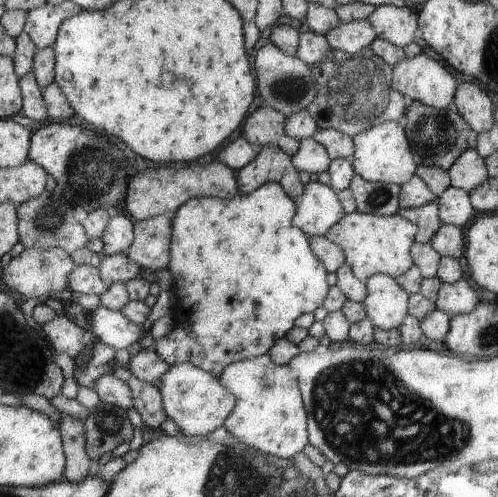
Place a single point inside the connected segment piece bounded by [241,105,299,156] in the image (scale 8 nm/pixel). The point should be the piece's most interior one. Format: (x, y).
(265, 126)

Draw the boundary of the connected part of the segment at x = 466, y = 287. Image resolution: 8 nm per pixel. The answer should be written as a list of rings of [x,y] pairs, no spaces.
[[[465,279],[443,283],[435,302],[436,309],[443,310],[451,317],[469,313],[480,301],[476,292]]]

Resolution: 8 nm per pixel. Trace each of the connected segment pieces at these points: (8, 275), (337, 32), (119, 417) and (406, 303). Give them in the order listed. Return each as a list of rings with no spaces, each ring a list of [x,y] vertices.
[[[24,249],[14,257],[5,269],[5,281],[14,294],[20,298],[42,296],[46,292],[56,292],[67,288],[68,275],[76,268],[74,259],[62,249]]]
[[[368,19],[341,22],[340,26],[329,30],[325,35],[332,49],[343,50],[348,54],[369,47],[378,37],[375,27]]]
[[[101,400],[84,421],[88,456],[95,459],[122,442],[129,443],[135,432],[130,421],[126,409]]]
[[[378,273],[365,282],[367,293],[362,300],[372,324],[382,330],[398,328],[410,308],[410,295],[391,275]]]

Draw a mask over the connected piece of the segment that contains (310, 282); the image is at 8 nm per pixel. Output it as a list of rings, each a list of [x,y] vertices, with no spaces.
[[[269,182],[260,185],[258,189],[250,194],[236,195],[230,200],[218,200],[218,198],[194,198],[186,201],[171,216],[171,230],[174,236],[171,237],[171,262],[168,270],[172,273],[174,284],[172,290],[177,296],[177,306],[184,309],[189,321],[188,328],[174,328],[165,336],[155,340],[152,349],[169,365],[178,363],[192,363],[195,367],[208,371],[210,374],[219,376],[229,364],[245,361],[267,352],[274,346],[276,341],[283,339],[289,330],[294,327],[294,320],[306,312],[314,312],[318,306],[322,306],[322,300],[326,300],[328,284],[326,284],[326,267],[319,258],[316,258],[311,249],[310,236],[294,225],[294,218],[297,210],[295,201],[286,193],[280,183]]]

